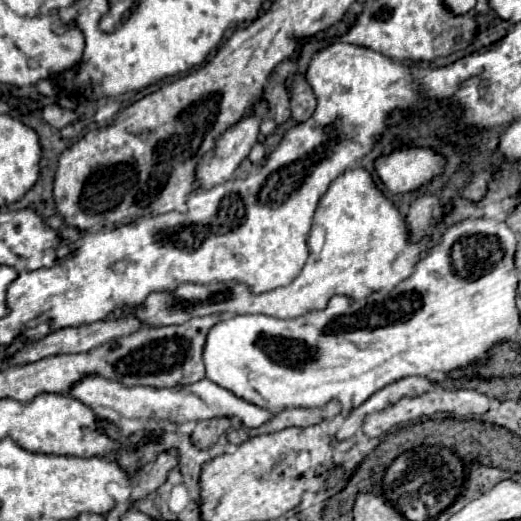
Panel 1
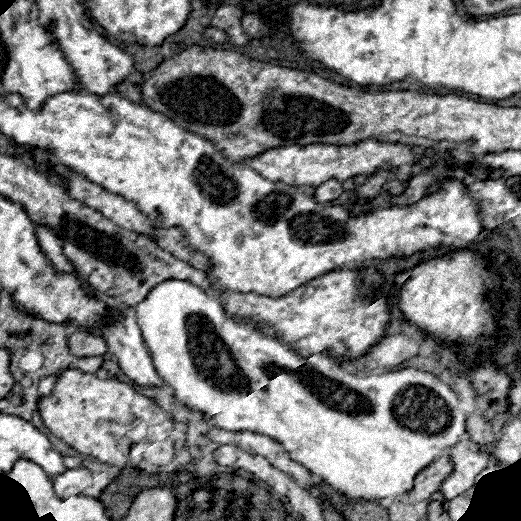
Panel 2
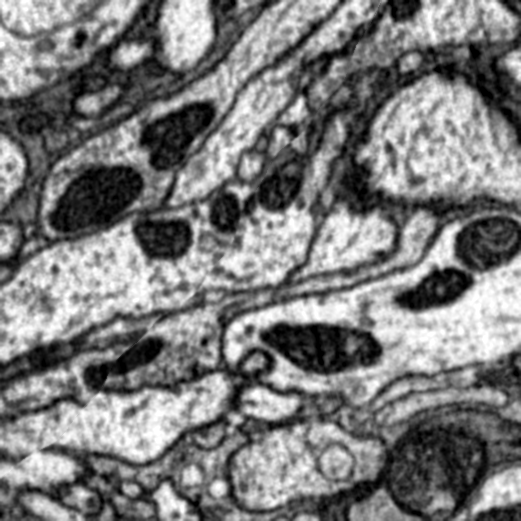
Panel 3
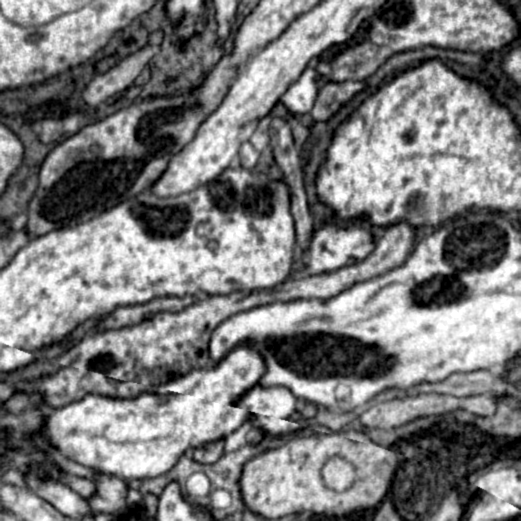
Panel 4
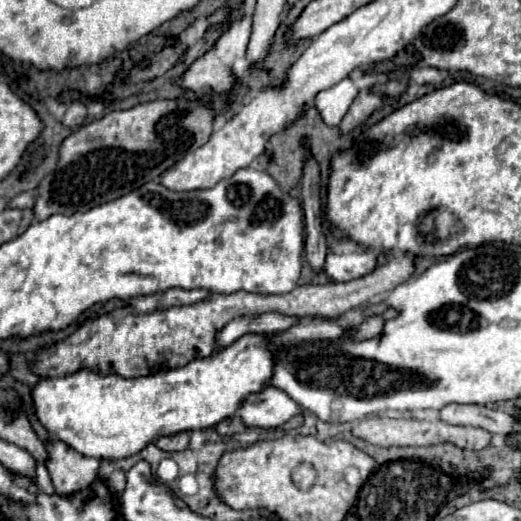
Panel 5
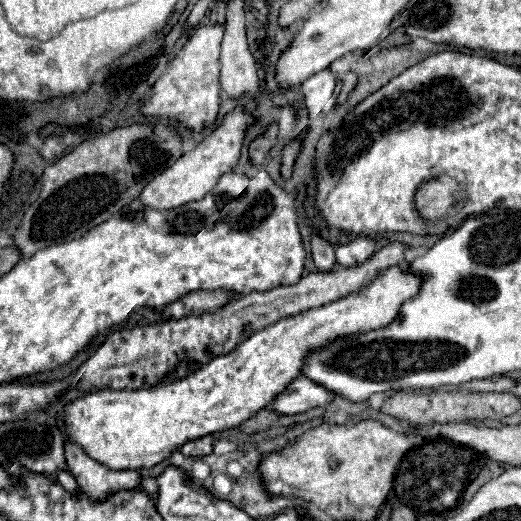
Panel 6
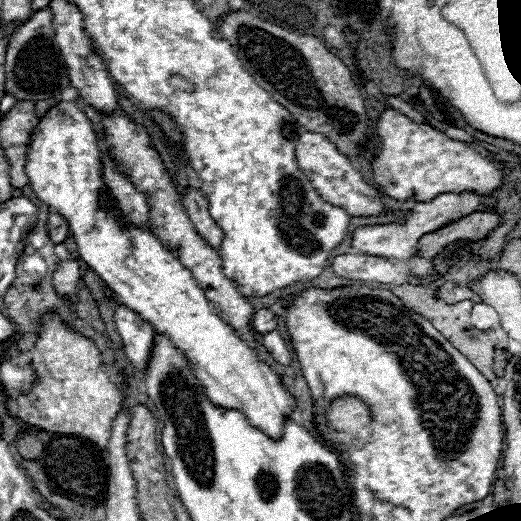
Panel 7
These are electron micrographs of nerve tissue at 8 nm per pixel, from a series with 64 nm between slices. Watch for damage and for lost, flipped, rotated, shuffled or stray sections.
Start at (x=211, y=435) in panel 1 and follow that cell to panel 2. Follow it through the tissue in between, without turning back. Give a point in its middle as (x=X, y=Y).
(x=83, y=344)

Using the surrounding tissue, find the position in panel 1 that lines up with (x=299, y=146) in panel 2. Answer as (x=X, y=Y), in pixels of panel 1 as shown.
(x=205, y=147)

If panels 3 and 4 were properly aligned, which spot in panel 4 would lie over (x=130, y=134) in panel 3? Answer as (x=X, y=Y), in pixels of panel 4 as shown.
(x=128, y=121)

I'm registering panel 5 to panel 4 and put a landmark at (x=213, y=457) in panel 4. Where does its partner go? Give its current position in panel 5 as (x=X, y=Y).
(x=182, y=445)

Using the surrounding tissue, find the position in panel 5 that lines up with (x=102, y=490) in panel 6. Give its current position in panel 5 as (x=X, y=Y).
(x=70, y=475)

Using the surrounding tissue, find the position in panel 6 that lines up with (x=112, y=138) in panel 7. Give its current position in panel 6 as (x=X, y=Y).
(x=117, y=377)

